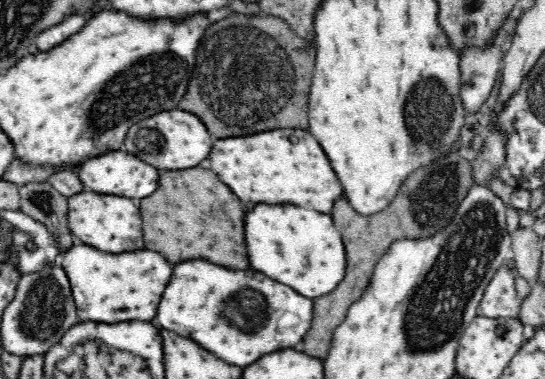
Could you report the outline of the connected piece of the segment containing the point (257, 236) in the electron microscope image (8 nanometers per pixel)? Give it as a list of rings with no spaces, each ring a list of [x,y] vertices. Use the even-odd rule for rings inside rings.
[[[255,205],[245,217],[251,267],[313,299],[333,291],[346,272],[346,249],[331,215],[299,205]]]

